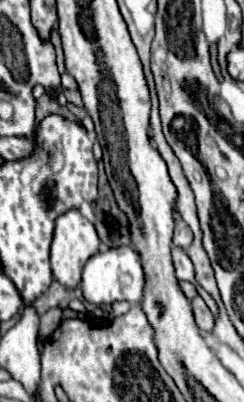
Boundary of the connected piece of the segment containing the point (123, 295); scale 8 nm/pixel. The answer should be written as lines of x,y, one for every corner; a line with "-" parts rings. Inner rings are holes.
101,242
98,255
90,257
88,263
84,265
82,293
86,301
102,307
112,305
114,301
140,303
144,295
144,269
140,267
140,255
136,255
136,249
132,247
110,249

